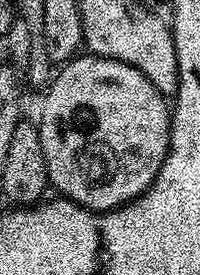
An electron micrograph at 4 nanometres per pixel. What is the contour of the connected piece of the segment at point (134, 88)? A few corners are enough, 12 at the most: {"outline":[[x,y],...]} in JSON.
{"outline":[[80,55],[38,128],[53,190],[94,213],[140,197],[168,154],[165,94]]}

